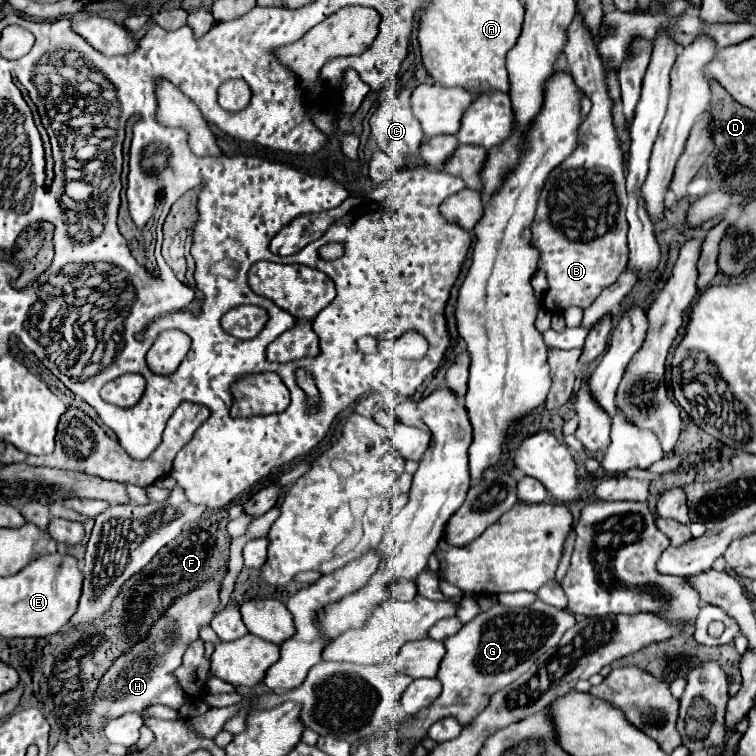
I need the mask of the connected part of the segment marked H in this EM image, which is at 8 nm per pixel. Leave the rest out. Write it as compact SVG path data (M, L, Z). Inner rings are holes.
M214 579L208 581L208 585L200 585L200 589L188 593L188 597L176 599L164 617L160 617L160 621L152 627L150 635L114 661L114 665L100 679L92 713L88 717L90 725L102 725L106 719L124 715L128 711L146 709L150 705L168 705L172 709L180 709L186 703L186 695L180 693L180 687L170 673L180 665L186 647L198 637L200 627L208 625L214 617L214 609L220 603L218 595L220 579Z

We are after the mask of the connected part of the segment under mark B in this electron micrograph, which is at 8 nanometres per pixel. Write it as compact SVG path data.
M576 15L568 27L564 53L570 75L582 93L590 97L592 109L578 127L576 149L548 175L532 223L532 245L540 251L538 269L542 269L548 279L542 307L550 313L560 313L568 307L590 307L592 301L618 279L628 261L628 197L624 189L622 155L616 145L616 129L612 129L612 103L608 101L600 55L580 15Z

